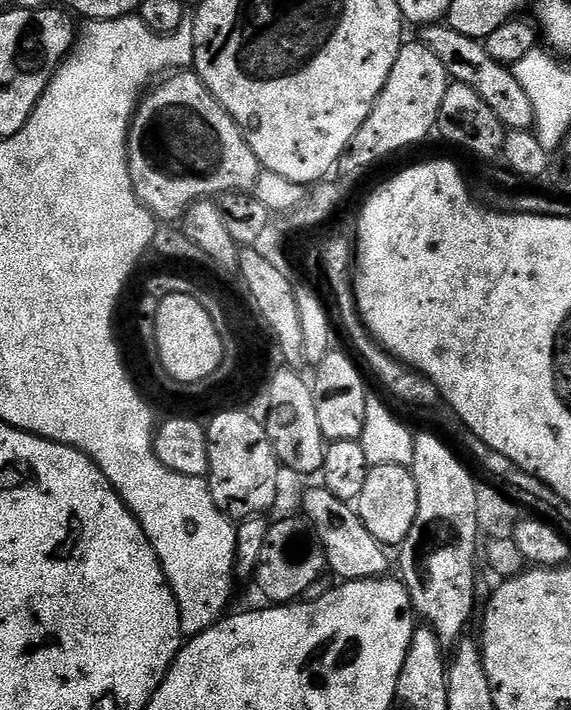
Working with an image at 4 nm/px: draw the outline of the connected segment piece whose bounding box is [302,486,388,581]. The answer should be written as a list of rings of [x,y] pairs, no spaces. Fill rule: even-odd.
[[[323,486],[312,488],[304,496],[303,519],[315,532],[324,548],[324,556],[328,559],[327,571],[341,581],[346,580],[375,580],[383,577],[388,568],[388,556],[385,545],[380,544],[366,530],[355,507],[347,500],[334,498],[330,490]]]

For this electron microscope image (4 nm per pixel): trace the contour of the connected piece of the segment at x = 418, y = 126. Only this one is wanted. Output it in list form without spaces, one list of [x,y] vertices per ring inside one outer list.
[[[422,42],[408,43],[401,43],[398,58],[394,58],[394,70],[390,70],[390,78],[386,78],[386,86],[382,86],[366,122],[362,122],[358,134],[354,134],[352,145],[341,156],[338,165],[341,173],[364,172],[371,164],[411,144],[422,143],[437,127],[442,98],[446,98],[450,83],[448,71],[442,62],[438,62],[438,54],[434,54],[434,50]]]

